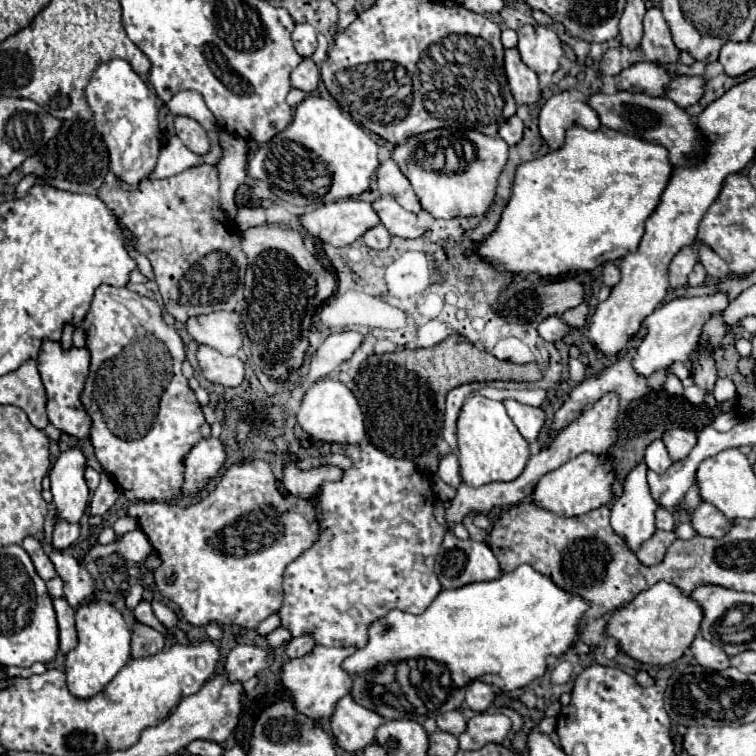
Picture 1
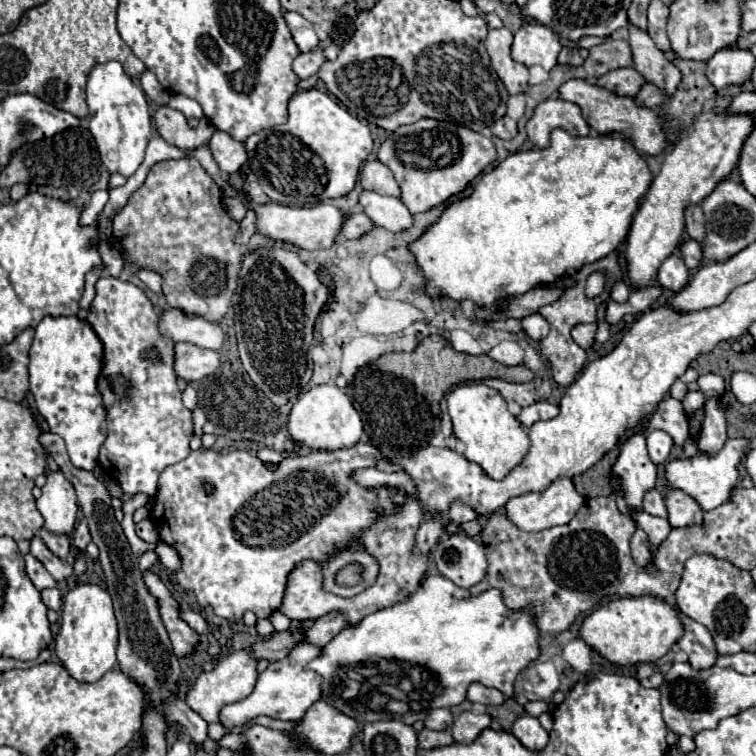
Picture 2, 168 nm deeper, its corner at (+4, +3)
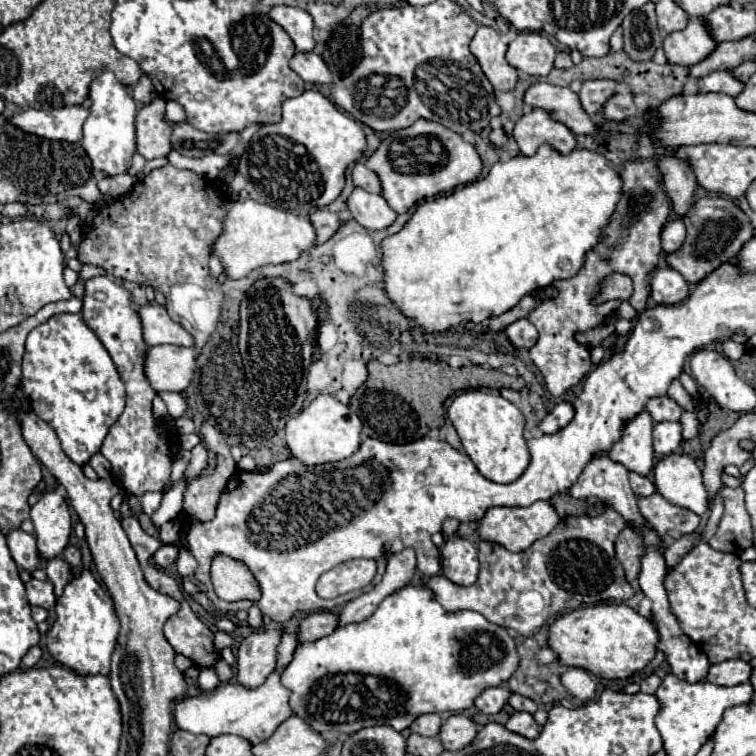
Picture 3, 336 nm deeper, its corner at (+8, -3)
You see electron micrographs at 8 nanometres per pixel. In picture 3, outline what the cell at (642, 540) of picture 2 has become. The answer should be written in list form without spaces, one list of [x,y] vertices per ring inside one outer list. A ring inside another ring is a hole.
[[[624,529],[616,539],[616,557],[624,565],[626,579],[634,581],[640,573],[640,559],[642,559],[642,539],[636,531]]]

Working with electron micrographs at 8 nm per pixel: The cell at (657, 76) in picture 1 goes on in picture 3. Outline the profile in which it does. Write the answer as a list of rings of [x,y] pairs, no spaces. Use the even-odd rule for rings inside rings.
[[[590,79],[582,83],[582,89],[578,93],[582,107],[590,113],[590,115],[598,115],[602,113],[604,103],[616,93],[616,81],[610,79]]]

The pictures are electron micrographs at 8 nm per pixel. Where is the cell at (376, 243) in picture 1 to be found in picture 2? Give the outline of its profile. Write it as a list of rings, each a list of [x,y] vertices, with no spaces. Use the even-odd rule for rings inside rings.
[[[346,213],[340,235],[346,239],[358,239],[364,233],[368,233],[372,227],[374,227],[372,221],[368,221],[368,217],[364,217],[364,213]]]

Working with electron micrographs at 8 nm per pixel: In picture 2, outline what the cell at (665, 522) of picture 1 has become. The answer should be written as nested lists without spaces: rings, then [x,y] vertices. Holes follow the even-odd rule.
[[[650,489],[646,491],[644,495],[644,511],[650,513],[650,515],[656,515],[656,517],[666,517],[666,507],[664,507],[664,497],[656,491],[656,489]]]

